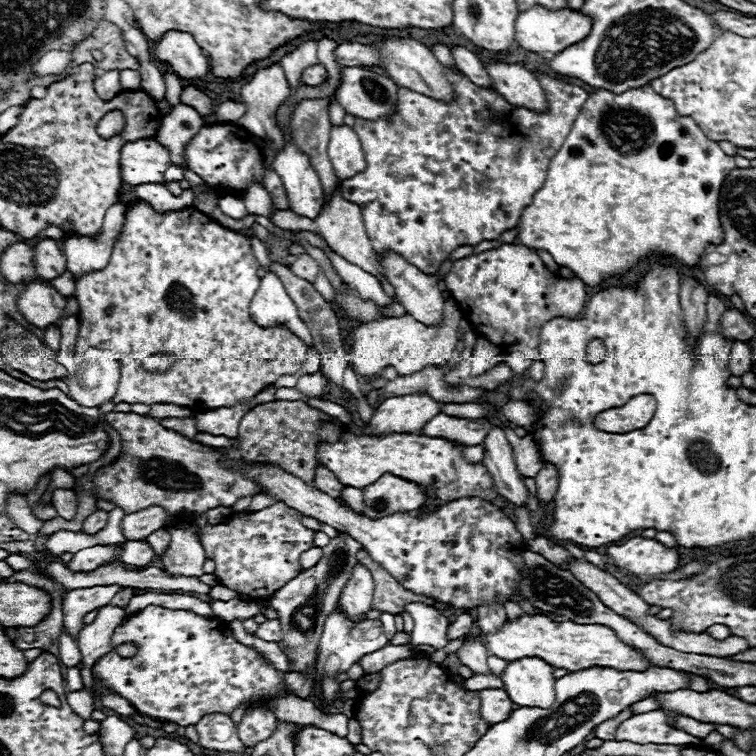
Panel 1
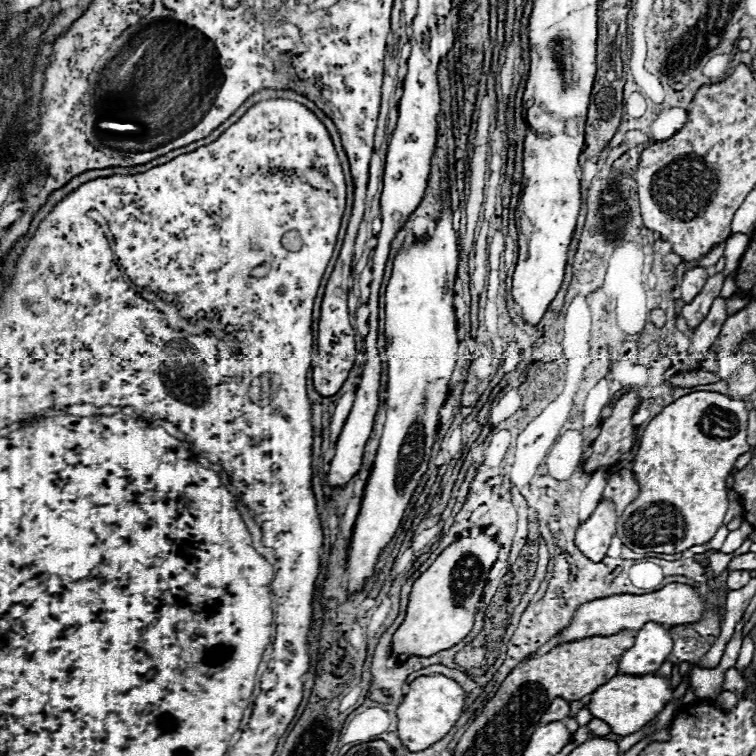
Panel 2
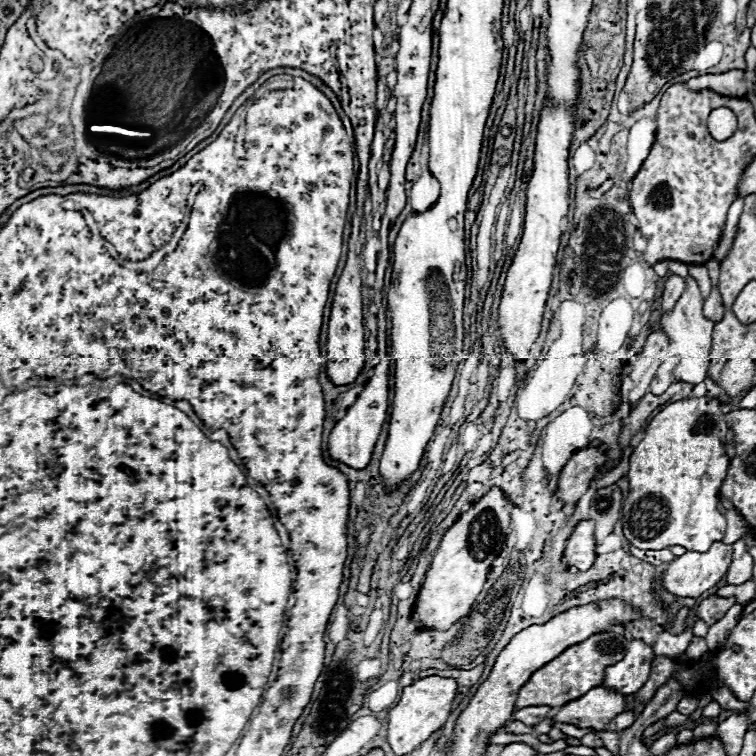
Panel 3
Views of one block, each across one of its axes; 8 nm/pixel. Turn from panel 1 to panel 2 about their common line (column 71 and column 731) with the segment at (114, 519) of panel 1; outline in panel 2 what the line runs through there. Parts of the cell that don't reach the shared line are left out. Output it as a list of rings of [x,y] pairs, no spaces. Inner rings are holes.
[[[742,520],[740,528],[738,528],[738,530],[732,530],[732,532],[726,536],[724,546],[722,546],[722,550],[720,550],[720,552],[730,554],[730,552],[734,552],[736,548],[740,548],[740,544],[750,536],[750,532],[752,532],[752,530],[754,530],[754,528],[752,528],[746,520]]]

